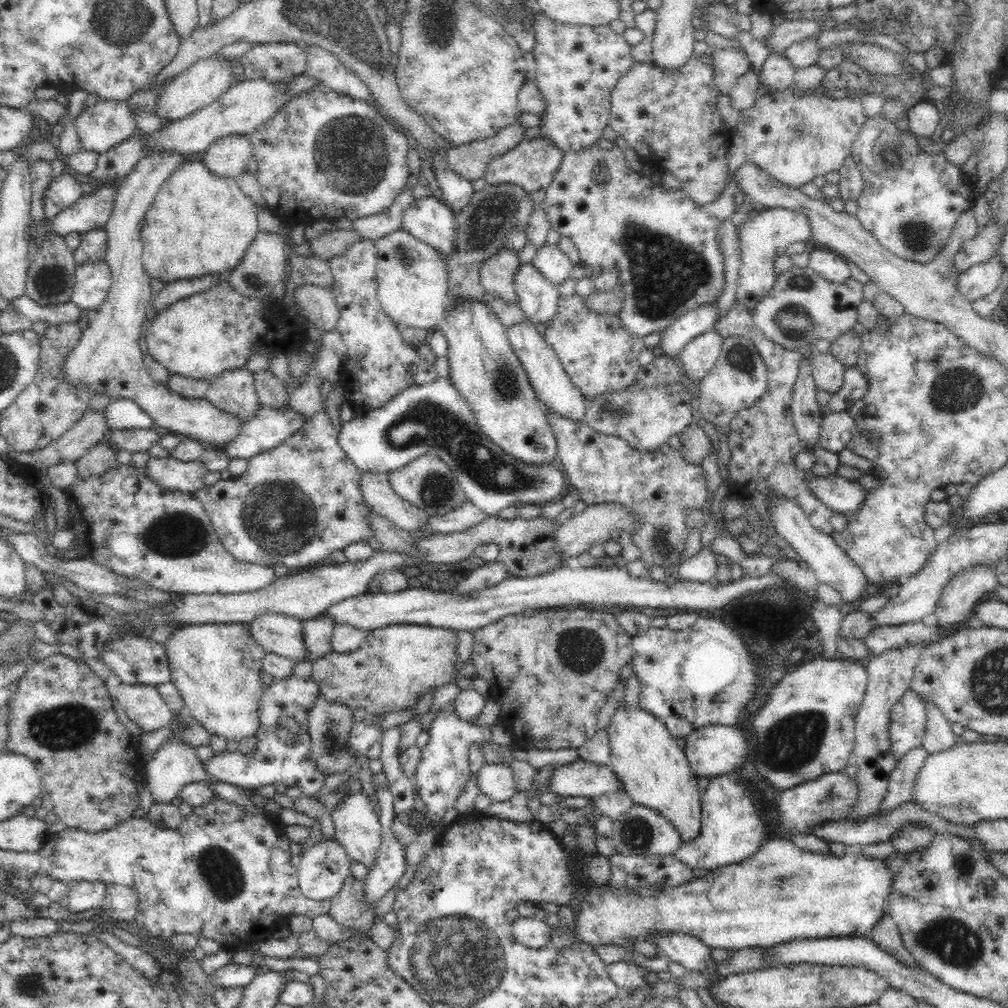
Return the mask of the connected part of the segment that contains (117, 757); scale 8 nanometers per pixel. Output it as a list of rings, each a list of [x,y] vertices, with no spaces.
[[[52,654],[38,663],[34,663],[20,678],[18,684],[18,692],[14,694],[10,704],[7,707],[9,714],[9,732],[10,738],[6,742],[6,750],[16,754],[23,754],[34,762],[39,775],[41,776],[41,790],[39,797],[42,799],[42,804],[48,810],[58,816],[58,820],[66,824],[68,827],[76,827],[88,832],[102,832],[109,828],[122,823],[124,820],[132,817],[134,810],[139,807],[139,796],[137,791],[137,783],[135,777],[140,773],[140,761],[137,757],[137,740],[126,730],[119,722],[118,716],[112,705],[110,693],[106,689],[105,681],[90,669],[88,664],[85,664],[80,658],[70,658],[64,654]]]

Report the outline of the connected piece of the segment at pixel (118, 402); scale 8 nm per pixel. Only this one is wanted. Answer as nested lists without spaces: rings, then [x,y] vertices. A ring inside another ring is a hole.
[[[128,398],[111,399],[103,408],[107,428],[114,430],[151,429],[154,424],[151,416]]]

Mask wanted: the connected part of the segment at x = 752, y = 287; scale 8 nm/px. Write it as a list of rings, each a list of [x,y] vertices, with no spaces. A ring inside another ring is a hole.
[[[766,207],[764,210],[752,210],[748,220],[737,228],[742,258],[736,279],[735,304],[743,304],[752,312],[774,286],[776,273],[773,264],[776,259],[786,252],[790,244],[810,242],[810,219],[804,211]]]

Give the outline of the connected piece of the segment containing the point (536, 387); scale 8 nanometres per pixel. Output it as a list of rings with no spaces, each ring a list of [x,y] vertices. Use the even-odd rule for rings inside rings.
[[[526,318],[524,322],[506,327],[506,335],[508,335],[510,346],[521,360],[529,382],[542,404],[547,406],[547,409],[551,410],[556,416],[563,416],[574,422],[582,421],[586,410],[586,398],[571,382],[571,378],[564,371],[555,350],[536,331],[535,324]]]

